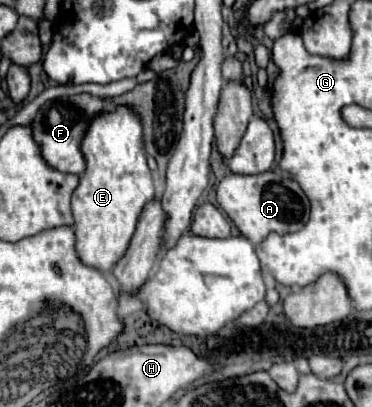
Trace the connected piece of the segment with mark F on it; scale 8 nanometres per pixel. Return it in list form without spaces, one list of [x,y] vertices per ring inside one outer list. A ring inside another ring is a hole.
[[[83,93],[83,95],[71,95],[71,97],[61,97],[61,99],[53,99],[49,103],[45,103],[33,123],[31,123],[31,129],[33,129],[33,139],[35,143],[39,145],[39,151],[41,151],[41,157],[45,159],[45,163],[61,173],[75,173],[75,175],[81,175],[83,169],[85,169],[85,161],[83,161],[83,155],[81,155],[81,139],[83,139],[83,133],[89,125],[89,121],[99,113],[103,111],[103,101],[101,99],[93,99],[91,95]]]

